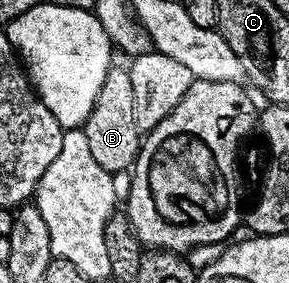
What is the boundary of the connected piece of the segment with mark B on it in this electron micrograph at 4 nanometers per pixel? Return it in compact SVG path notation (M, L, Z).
M113 65L106 73L106 79L102 81L102 89L94 101L94 109L90 109L90 117L85 121L82 130L86 133L86 142L90 144L90 153L102 169L119 173L127 172L136 161L136 155L140 151L142 132L134 121L134 89L130 89L130 73L123 66Z

